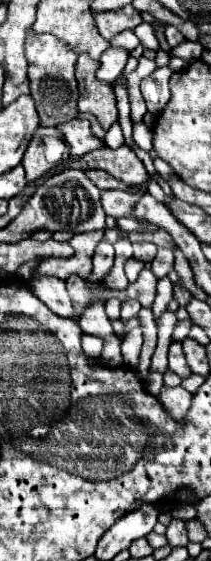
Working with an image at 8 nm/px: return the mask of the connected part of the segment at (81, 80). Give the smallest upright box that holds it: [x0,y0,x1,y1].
[76,55,118,131]

